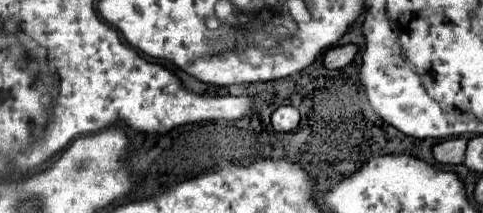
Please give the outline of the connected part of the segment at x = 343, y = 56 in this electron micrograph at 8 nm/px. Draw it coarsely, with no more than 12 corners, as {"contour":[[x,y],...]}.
{"contour":[[359,45],[333,47],[323,55],[327,69],[347,67]]}

